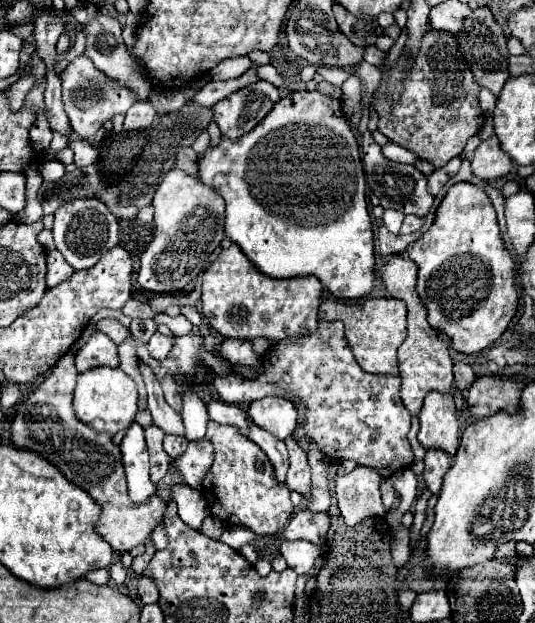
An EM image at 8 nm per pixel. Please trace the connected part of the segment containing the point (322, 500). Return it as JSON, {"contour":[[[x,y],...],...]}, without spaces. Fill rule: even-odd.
{"contour":[[[309,441],[307,457],[311,465],[311,495],[307,499],[307,509],[313,513],[327,513],[331,504],[327,477],[330,463],[325,461],[325,455],[319,451],[319,447],[313,441]]]}

